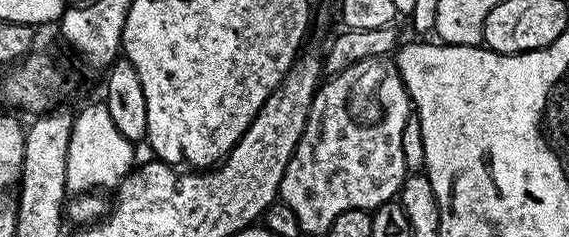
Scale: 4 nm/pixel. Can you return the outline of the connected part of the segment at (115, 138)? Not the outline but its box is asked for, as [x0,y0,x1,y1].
[65,102,134,193]

